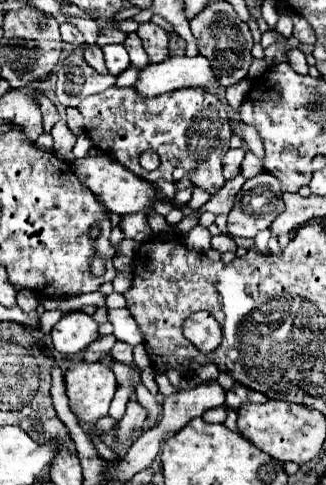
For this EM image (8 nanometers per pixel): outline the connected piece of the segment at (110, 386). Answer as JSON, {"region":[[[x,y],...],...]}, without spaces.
{"region":[[[79,361],[67,371],[67,397],[71,411],[83,421],[99,421],[107,415],[117,383],[103,363]]]}

